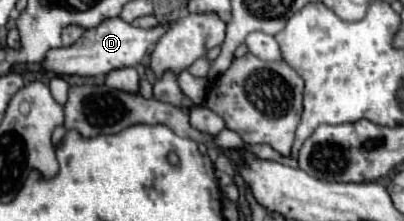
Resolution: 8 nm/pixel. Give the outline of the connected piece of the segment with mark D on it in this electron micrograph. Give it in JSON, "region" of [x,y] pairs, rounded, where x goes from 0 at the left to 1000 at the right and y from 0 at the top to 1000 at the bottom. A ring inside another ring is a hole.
{"region":[[[260,81],[245,118],[220,127],[205,145],[205,163],[166,217],[136,217],[121,226],[101,281],[101,308],[116,326],[131,326],[141,344],[260,344],[265,326],[285,308],[309,299],[344,299],[369,226],[374,199],[384,199],[403,163],[403,118],[394,109],[379,136],[334,127],[304,81]]]}

